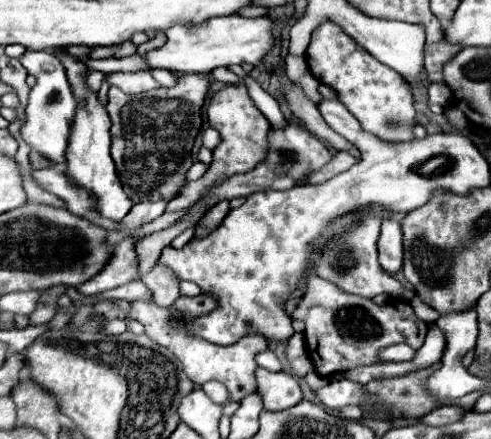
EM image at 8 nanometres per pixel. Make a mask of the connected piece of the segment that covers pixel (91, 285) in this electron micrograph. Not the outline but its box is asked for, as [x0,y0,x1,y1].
[77,239,137,295]

